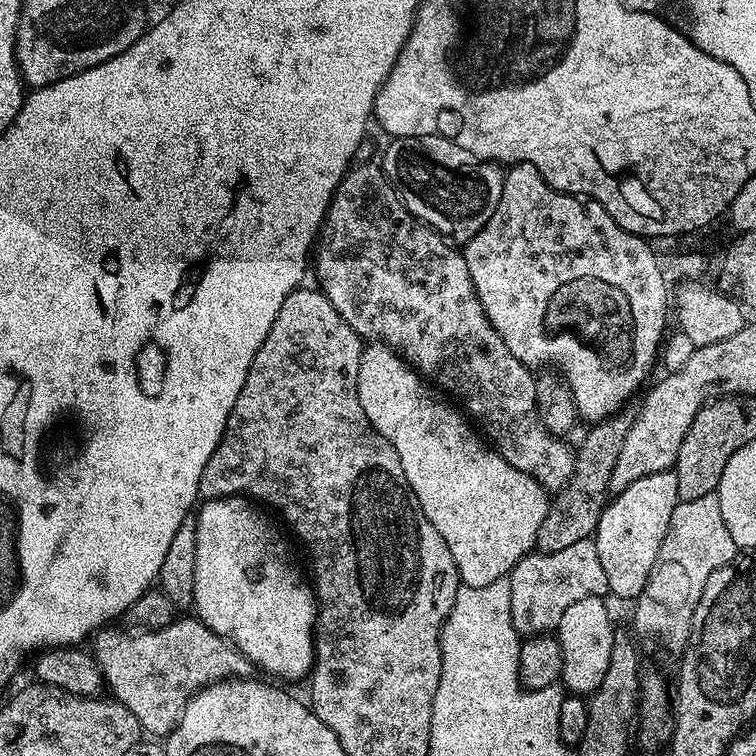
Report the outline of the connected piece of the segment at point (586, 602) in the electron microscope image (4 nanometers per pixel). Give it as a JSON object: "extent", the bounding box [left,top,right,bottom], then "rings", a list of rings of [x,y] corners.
{"extent":[558,596,612,694],"rings":[[[587,596],[574,606],[569,606],[566,614],[562,614],[562,622],[558,629],[558,639],[562,646],[562,684],[569,693],[591,694],[606,675],[606,666],[610,666],[610,650],[612,649],[612,616],[608,613],[605,601],[599,596]]]}

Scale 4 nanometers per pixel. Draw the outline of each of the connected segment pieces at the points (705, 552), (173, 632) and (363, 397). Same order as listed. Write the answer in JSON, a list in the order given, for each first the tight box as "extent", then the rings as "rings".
[{"extent":[632,492,738,658],"rings":[[[716,492],[706,494],[706,498],[694,498],[693,500],[681,500],[676,505],[674,514],[670,514],[670,526],[666,526],[666,538],[662,538],[662,546],[658,550],[658,558],[654,562],[654,570],[650,570],[650,578],[646,582],[646,586],[642,590],[642,594],[636,597],[634,601],[634,607],[636,609],[632,612],[632,624],[636,627],[635,635],[641,636],[644,640],[656,640],[657,644],[661,648],[669,652],[670,655],[676,656],[675,658],[683,657],[684,648],[688,644],[690,638],[690,630],[692,629],[692,619],[694,618],[694,610],[698,606],[698,598],[702,598],[702,590],[706,590],[706,582],[710,578],[710,574],[714,574],[714,570],[718,570],[722,566],[726,566],[731,560],[736,559],[738,555],[738,549],[734,542],[734,539],[730,536],[729,530],[726,528],[726,522],[722,518],[722,509],[719,506],[719,498]]]},{"extent":[90,618,250,738],"rings":[[[198,618],[192,620],[177,619],[165,628],[145,628],[129,630],[127,627],[105,626],[95,633],[90,648],[96,657],[98,666],[104,675],[105,685],[112,688],[111,695],[120,704],[125,704],[138,718],[141,729],[152,738],[166,738],[174,730],[184,712],[186,702],[199,689],[207,684],[216,684],[220,680],[244,678],[249,675],[250,661],[233,646],[231,640],[218,635],[210,626]]]},{"extent":[358,342,549,588],"rings":[[[383,342],[369,343],[364,349],[358,370],[358,398],[362,402],[362,410],[366,414],[366,418],[374,426],[374,430],[378,430],[378,434],[382,434],[382,438],[386,438],[390,442],[390,446],[394,446],[394,450],[398,454],[398,462],[402,462],[402,470],[406,470],[406,482],[410,482],[410,486],[422,506],[422,514],[426,514],[426,518],[430,518],[430,526],[434,526],[434,530],[438,530],[438,534],[442,534],[442,542],[446,542],[446,546],[450,546],[450,558],[454,558],[456,573],[460,575],[463,587],[477,588],[478,586],[490,586],[490,582],[498,582],[498,578],[507,576],[520,559],[536,548],[538,526],[542,526],[542,518],[546,518],[548,513],[549,493],[537,480],[530,478],[528,474],[522,474],[522,470],[514,470],[514,466],[510,466],[510,462],[506,462],[506,458],[498,455],[495,448],[486,446],[485,441],[478,435],[477,429],[466,419],[465,413],[455,403],[445,399],[411,364],[401,360],[393,348]]]}]

